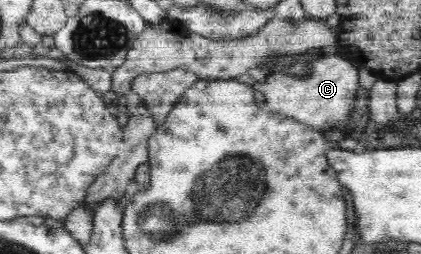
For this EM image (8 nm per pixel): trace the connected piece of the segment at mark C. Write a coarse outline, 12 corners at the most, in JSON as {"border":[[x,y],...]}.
{"border":[[322,56],[266,75],[266,107],[320,132],[352,121],[358,68]]}

